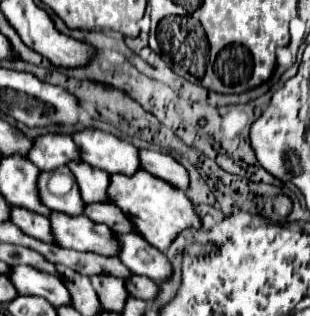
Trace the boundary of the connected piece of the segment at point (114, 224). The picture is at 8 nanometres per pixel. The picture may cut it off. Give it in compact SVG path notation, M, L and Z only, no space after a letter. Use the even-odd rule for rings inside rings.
M86 204L84 214L88 218L92 218L94 222L110 226L114 232L138 234L136 226L132 226L132 222L128 222L128 218L124 218L124 212L114 204Z

